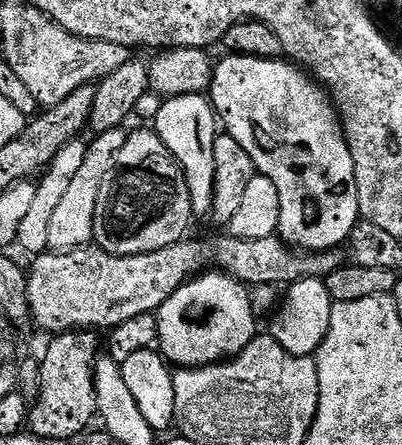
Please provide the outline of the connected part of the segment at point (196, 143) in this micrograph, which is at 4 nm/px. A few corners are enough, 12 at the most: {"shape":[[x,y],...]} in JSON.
{"shape":[[200,93],[169,97],[156,134],[211,214],[218,118]]}

